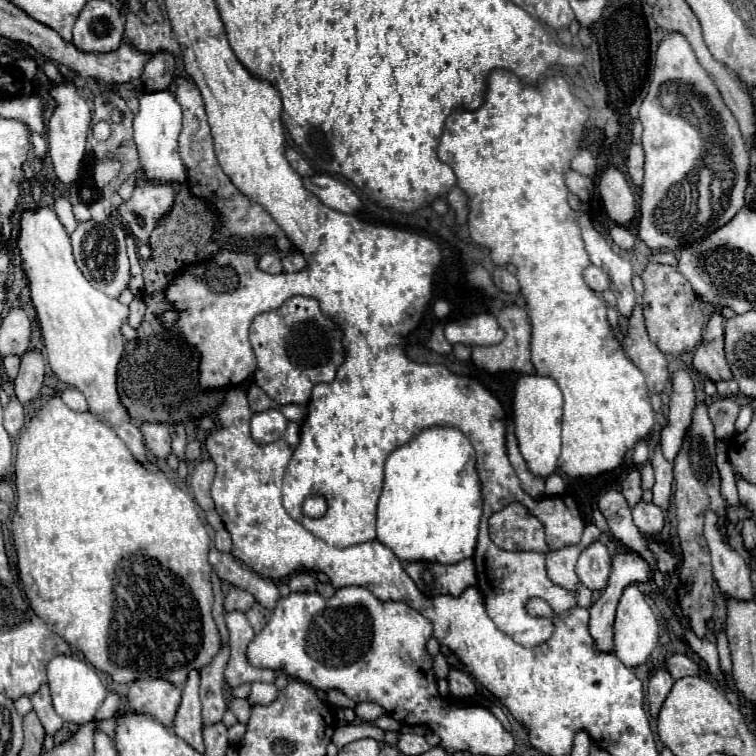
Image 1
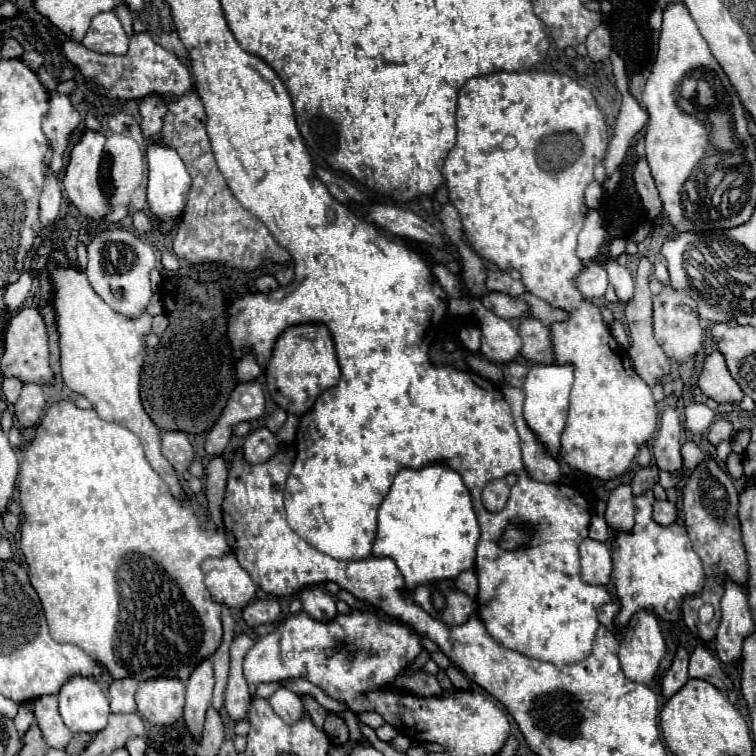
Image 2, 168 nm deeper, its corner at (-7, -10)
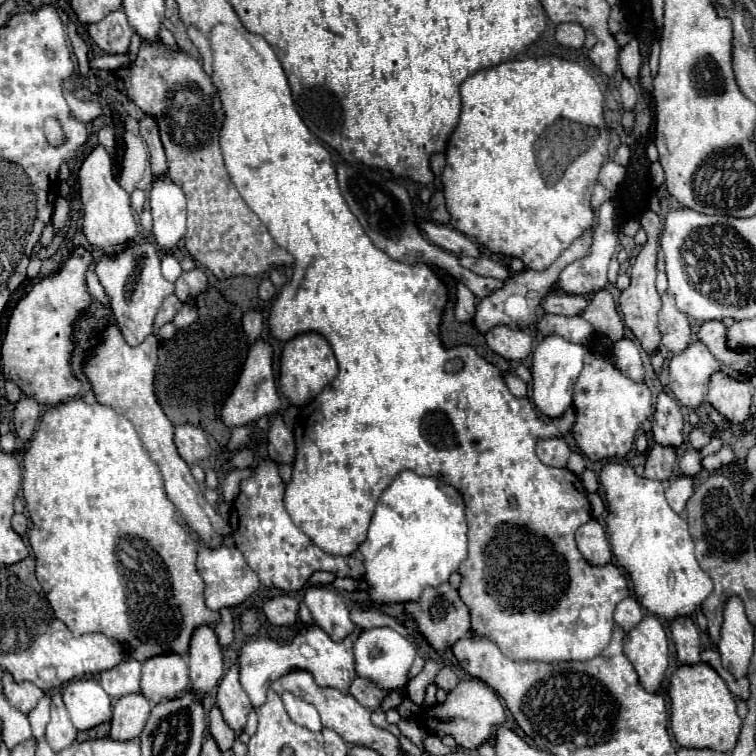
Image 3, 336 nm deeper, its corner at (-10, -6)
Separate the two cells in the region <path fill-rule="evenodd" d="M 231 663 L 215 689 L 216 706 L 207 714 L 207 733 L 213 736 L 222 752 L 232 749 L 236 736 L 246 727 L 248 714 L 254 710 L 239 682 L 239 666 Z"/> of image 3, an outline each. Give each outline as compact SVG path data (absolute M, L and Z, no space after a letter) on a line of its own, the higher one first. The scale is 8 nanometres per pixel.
M235 662L227 665L224 676L220 679L216 691L216 707L219 707L223 715L224 723L235 732L236 735L244 731L248 714L254 710L247 693L239 682L239 666Z
M213 706L210 710L207 714L208 735L213 736L222 752L232 749L237 735L224 723L219 707Z

